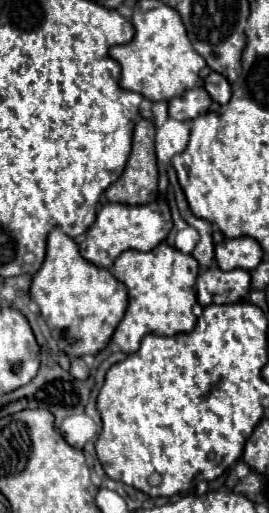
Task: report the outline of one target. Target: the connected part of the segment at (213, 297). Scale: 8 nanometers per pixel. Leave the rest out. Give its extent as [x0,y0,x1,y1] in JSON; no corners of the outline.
[197,267,251,307]

